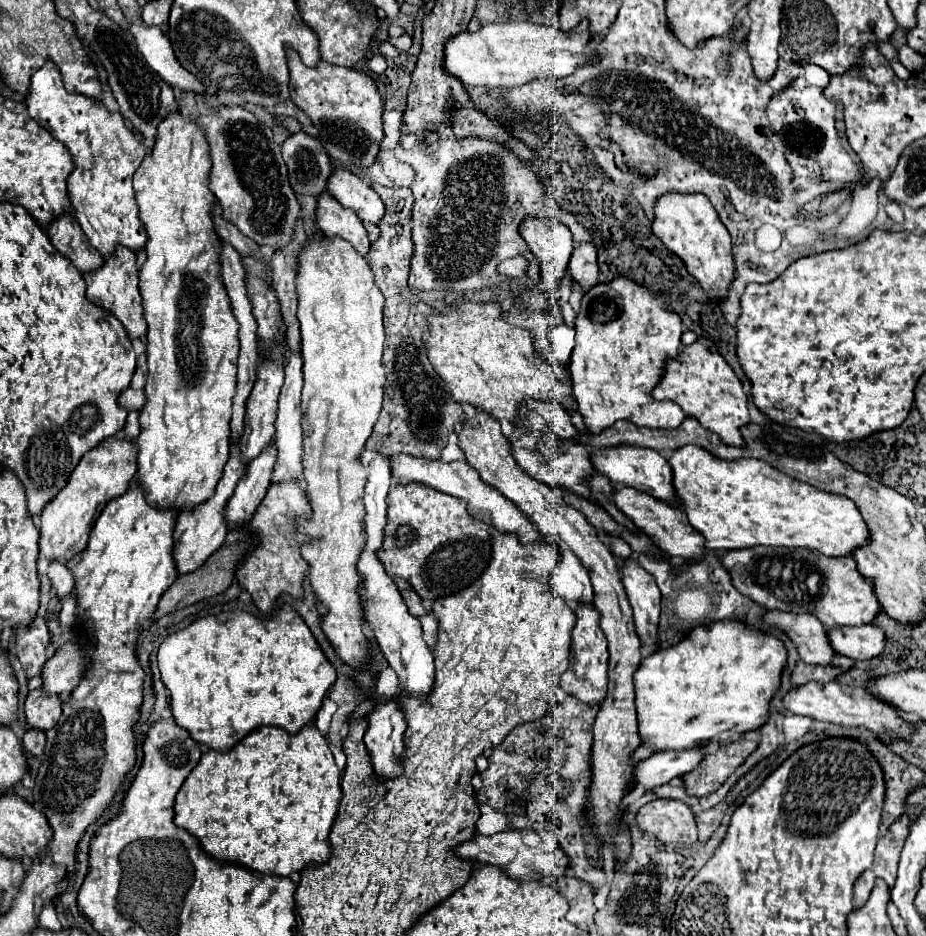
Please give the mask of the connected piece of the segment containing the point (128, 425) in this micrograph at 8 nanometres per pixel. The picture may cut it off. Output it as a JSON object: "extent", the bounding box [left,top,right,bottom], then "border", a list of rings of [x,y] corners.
{"extent":[123,411,140,442],"border":[[[130,411],[128,413],[123,432],[125,439],[131,442],[136,441],[138,435],[140,434],[139,412]]]}

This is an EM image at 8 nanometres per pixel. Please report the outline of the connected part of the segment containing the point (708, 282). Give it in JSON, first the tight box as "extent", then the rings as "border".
{"extent":[652,192,734,300],"border":[[[666,192],[658,196],[654,204],[652,230],[674,254],[686,262],[690,274],[702,284],[712,300],[726,296],[726,290],[734,278],[730,232],[720,222],[718,212],[704,194]]]}

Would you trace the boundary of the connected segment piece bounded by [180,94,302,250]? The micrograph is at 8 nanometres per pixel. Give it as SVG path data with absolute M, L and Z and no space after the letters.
M196 94L182 96L180 112L184 118L196 118L206 130L212 156L210 190L222 206L222 218L260 246L284 250L294 240L294 228L302 208L290 188L286 164L280 146L274 142L272 128L242 106L210 108Z

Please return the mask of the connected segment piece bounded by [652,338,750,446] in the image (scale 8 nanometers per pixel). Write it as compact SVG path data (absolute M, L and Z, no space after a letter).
M698 338L694 344L684 346L678 356L666 358L662 378L652 392L652 396L658 400L676 402L688 416L694 416L706 430L716 432L722 438L722 442L730 446L744 446L738 428L750 422L748 398L742 390L742 382L728 366L728 362L720 356L712 340Z

